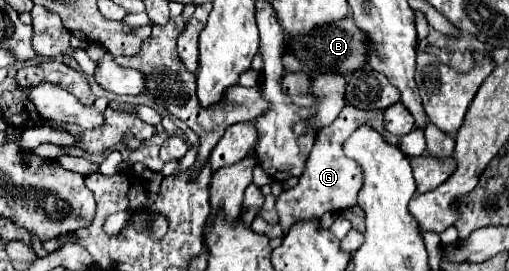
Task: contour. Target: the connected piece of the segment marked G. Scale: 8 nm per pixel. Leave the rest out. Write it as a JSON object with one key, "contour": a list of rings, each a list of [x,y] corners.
{"contour":[[[346,105],[344,111],[338,115],[338,119],[332,125],[318,131],[314,147],[312,147],[312,151],[308,155],[308,161],[306,161],[306,169],[300,175],[298,185],[294,189],[282,191],[276,197],[276,213],[280,217],[282,231],[288,231],[288,227],[296,221],[322,217],[328,211],[342,211],[342,209],[348,209],[348,207],[356,205],[356,195],[362,187],[362,175],[360,175],[360,167],[356,167],[356,163],[352,159],[346,159],[346,155],[342,151],[342,145],[360,123],[372,123],[392,145],[398,145],[398,137],[388,135],[384,131],[380,109],[364,111],[364,109]]]}

